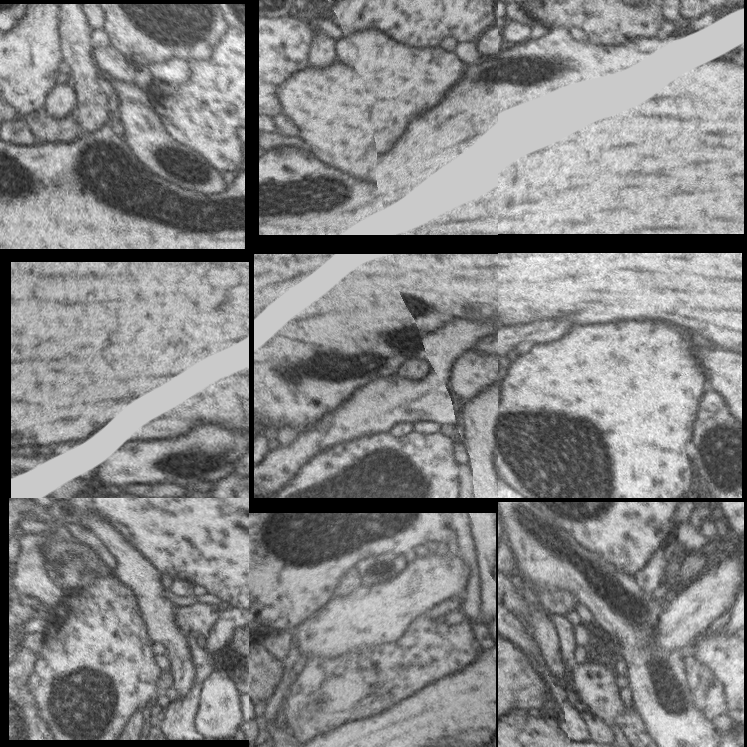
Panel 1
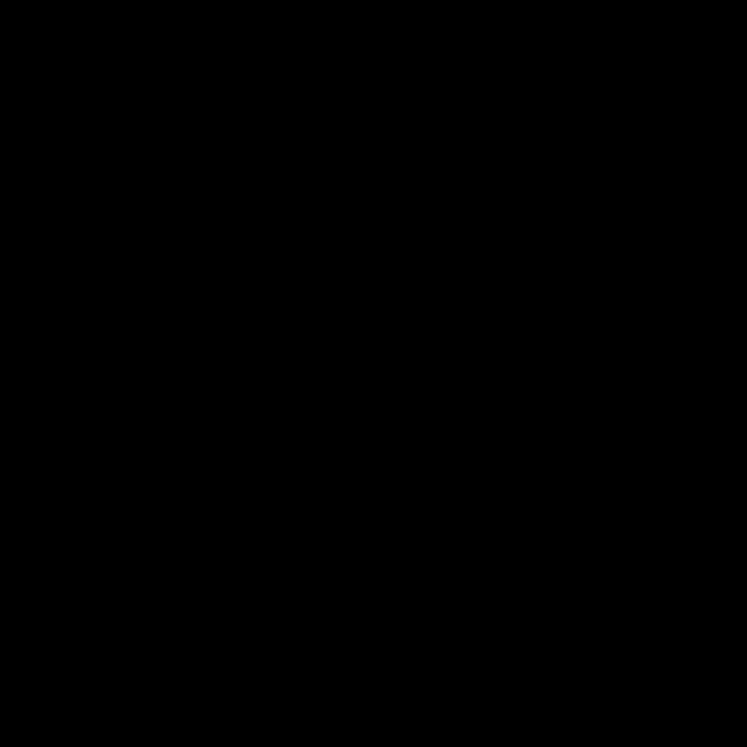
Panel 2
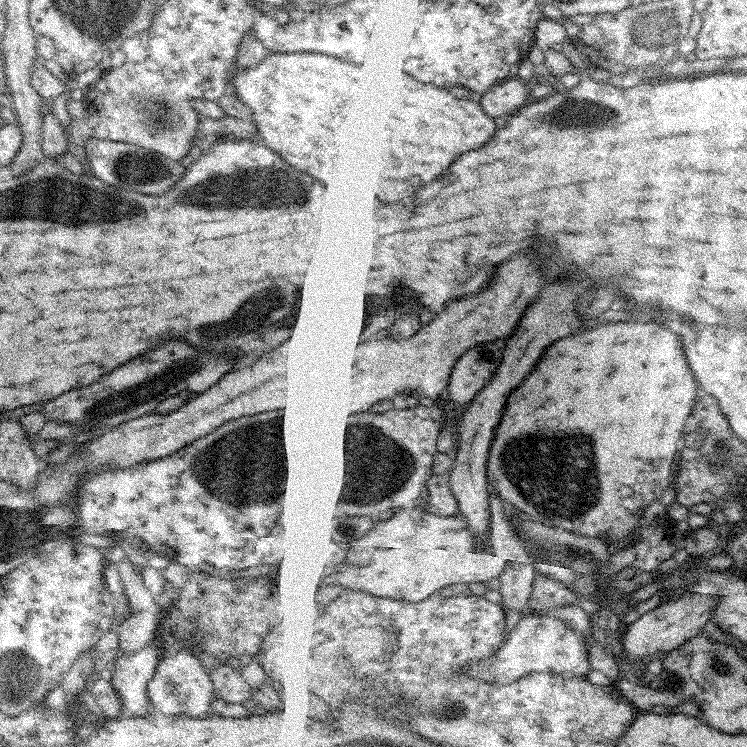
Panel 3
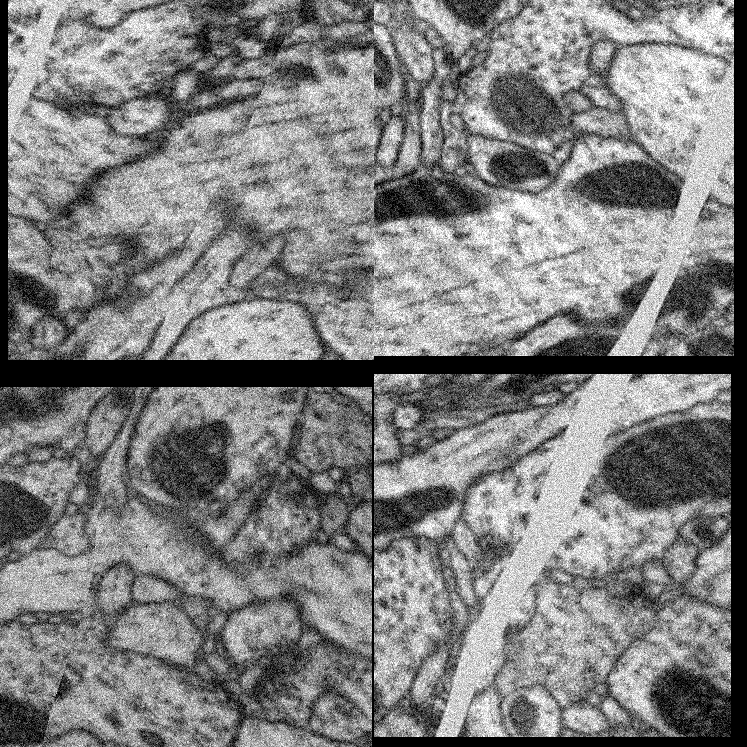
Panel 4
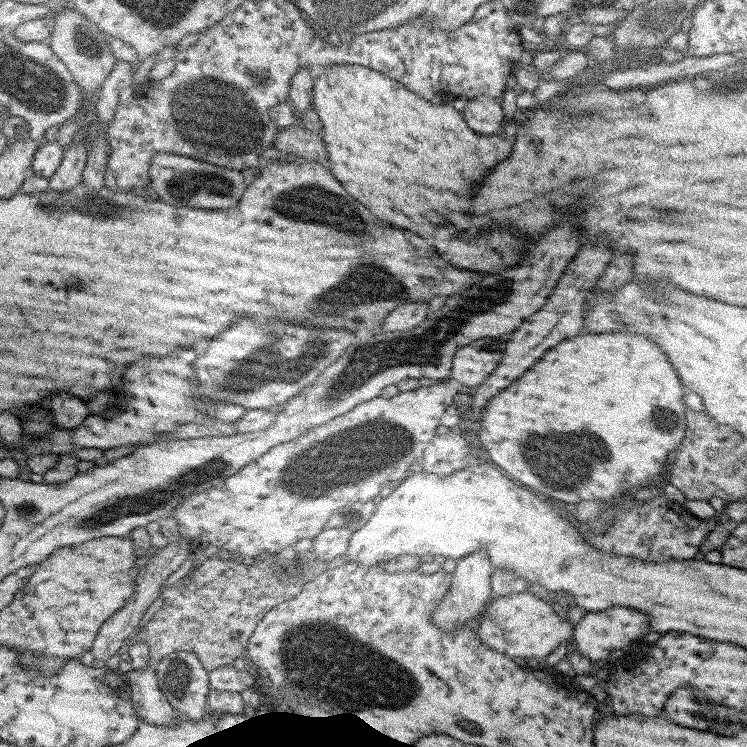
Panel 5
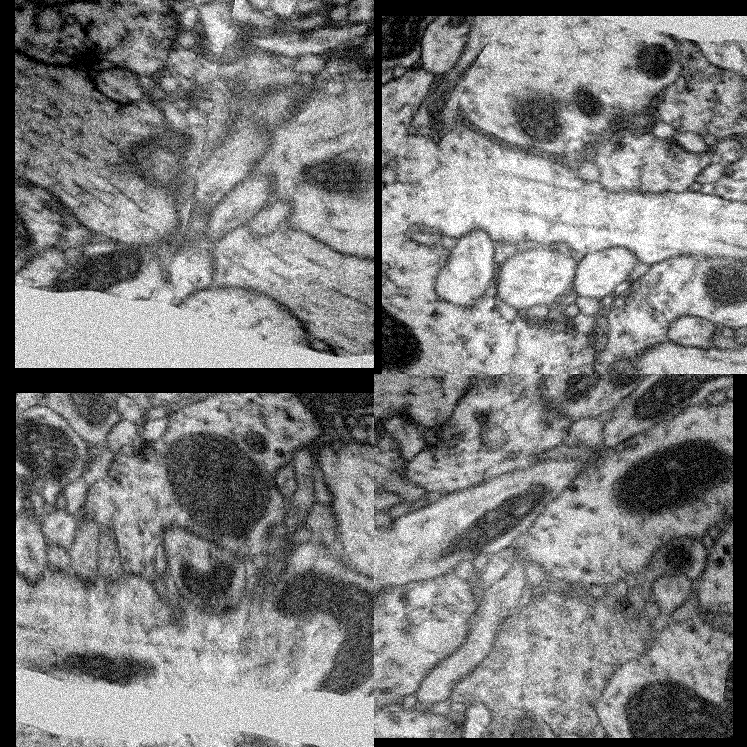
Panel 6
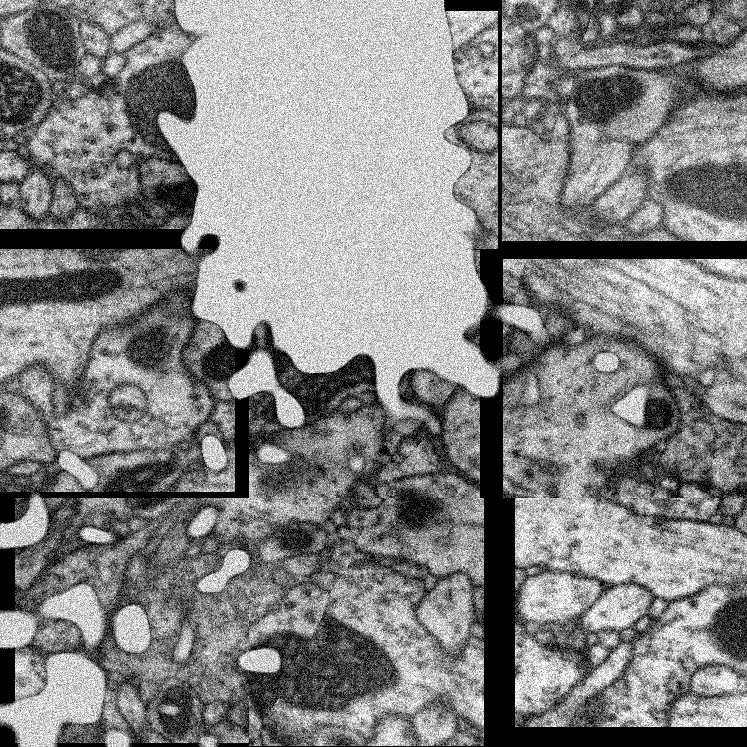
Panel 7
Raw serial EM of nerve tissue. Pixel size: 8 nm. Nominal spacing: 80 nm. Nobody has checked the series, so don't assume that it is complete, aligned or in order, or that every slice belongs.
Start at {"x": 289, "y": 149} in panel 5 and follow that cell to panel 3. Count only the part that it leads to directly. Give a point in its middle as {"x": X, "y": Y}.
{"x": 237, "y": 128}

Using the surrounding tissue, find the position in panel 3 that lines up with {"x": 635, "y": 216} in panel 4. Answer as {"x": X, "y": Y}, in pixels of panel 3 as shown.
{"x": 260, "y": 219}

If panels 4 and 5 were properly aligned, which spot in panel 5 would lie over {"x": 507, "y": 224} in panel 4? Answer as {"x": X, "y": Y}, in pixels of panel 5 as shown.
{"x": 173, "y": 238}

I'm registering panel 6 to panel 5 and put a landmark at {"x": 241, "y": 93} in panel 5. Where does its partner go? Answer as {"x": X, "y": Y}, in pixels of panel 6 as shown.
{"x": 239, "y": 455}

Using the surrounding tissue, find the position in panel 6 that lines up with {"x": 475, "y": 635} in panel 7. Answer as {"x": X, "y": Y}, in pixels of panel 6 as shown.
{"x": 494, "y": 301}

